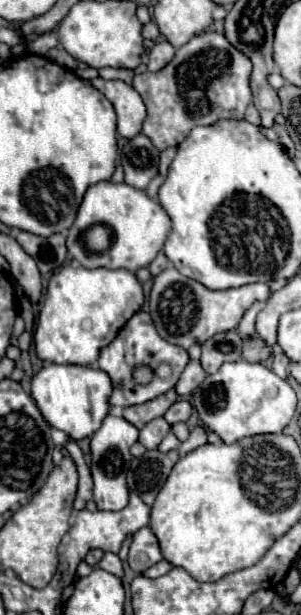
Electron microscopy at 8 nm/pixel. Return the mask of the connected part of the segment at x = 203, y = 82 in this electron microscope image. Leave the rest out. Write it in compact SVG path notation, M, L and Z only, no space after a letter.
M199 33L175 51L171 63L157 73L135 75L131 87L141 95L147 107L143 133L159 151L177 147L193 127L211 125L219 119L243 119L251 101L249 89L251 61L241 55L221 33Z

